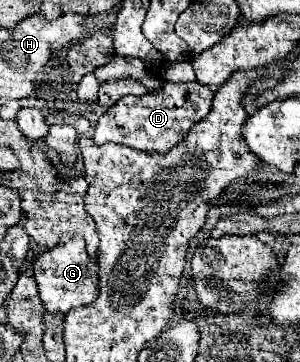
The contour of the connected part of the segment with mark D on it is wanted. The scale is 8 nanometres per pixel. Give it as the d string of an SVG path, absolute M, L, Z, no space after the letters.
M165 82L163 88L155 94L145 96L123 96L119 104L111 106L95 126L93 142L95 144L123 144L141 152L149 154L165 154L173 146L185 140L191 126L199 120L203 120L211 110L213 92L207 86L201 86L197 82L185 82L185 84L171 84Z

